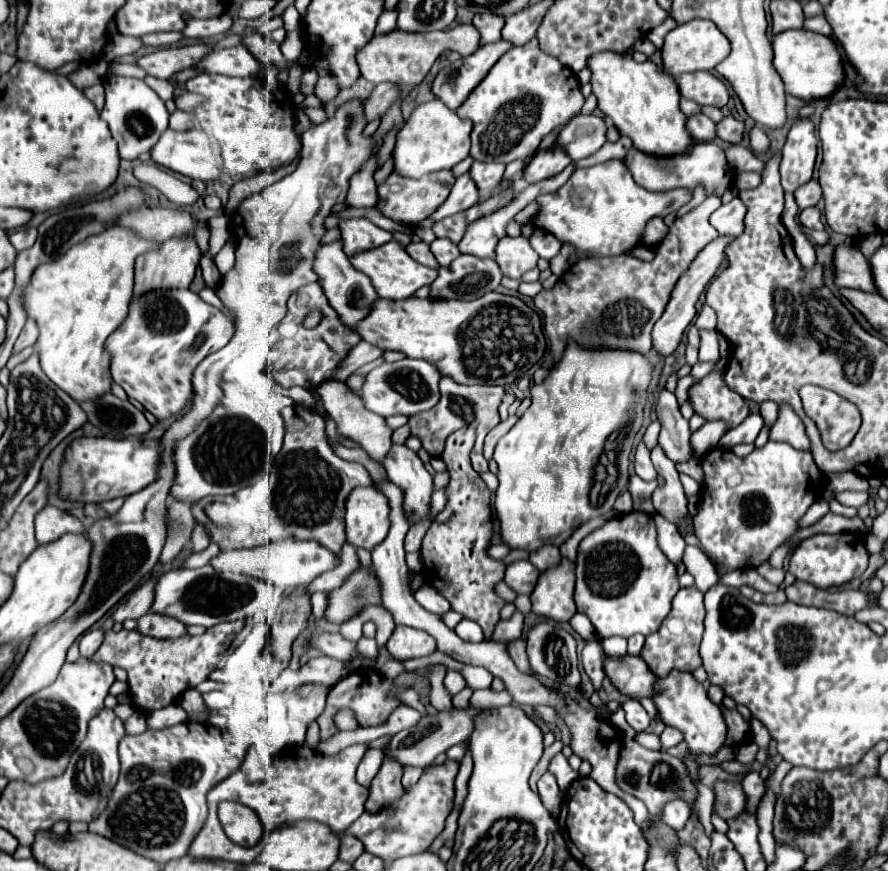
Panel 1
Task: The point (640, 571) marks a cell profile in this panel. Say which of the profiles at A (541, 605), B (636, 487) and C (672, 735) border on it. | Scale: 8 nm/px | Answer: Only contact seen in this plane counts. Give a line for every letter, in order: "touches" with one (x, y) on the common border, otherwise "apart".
A: touches (574, 589)
B: touches (642, 511)
C: apart

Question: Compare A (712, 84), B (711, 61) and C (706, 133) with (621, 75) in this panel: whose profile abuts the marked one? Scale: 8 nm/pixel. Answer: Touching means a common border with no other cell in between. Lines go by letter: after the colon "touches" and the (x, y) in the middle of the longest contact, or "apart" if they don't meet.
A: touches (677, 88)
B: touches (667, 73)
C: touches (687, 129)

